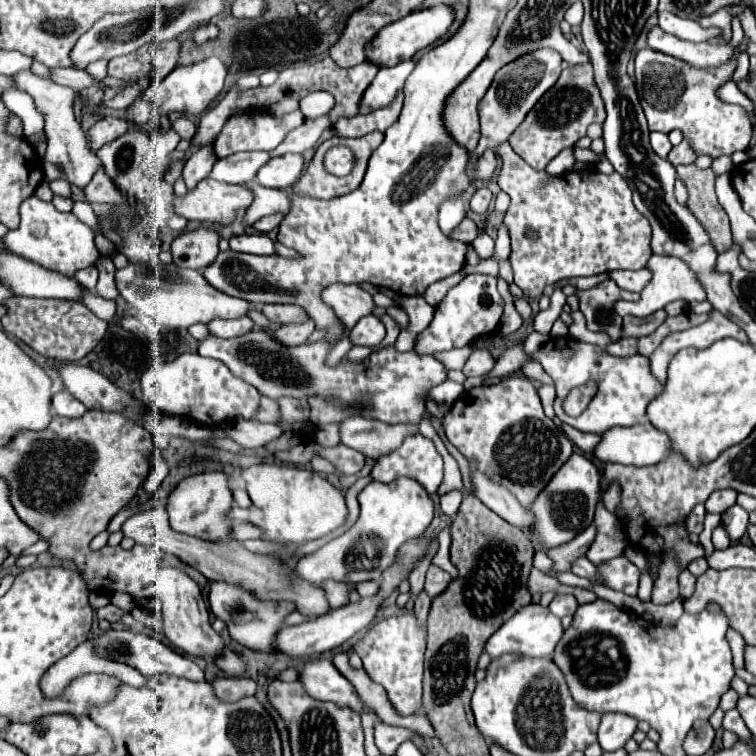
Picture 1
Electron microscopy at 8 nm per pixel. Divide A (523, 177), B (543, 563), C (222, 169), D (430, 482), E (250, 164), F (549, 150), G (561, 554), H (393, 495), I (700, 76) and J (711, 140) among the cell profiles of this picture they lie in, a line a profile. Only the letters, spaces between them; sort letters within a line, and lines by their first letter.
A
B
C E
D
F
G
H
I J

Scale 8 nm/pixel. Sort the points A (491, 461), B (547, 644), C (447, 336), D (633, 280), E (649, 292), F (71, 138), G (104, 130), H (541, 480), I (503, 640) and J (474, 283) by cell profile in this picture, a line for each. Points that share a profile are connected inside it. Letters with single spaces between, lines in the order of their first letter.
A H
B I
C J
D
E
F
G

